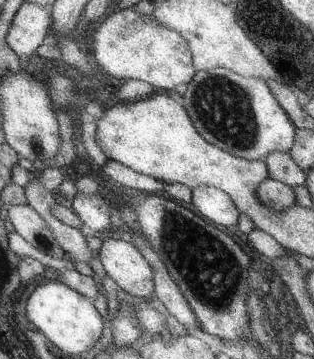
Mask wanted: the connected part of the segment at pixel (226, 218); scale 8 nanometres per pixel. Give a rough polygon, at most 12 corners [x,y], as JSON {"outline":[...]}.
{"outline":[[218,187],[192,190],[191,203],[220,227],[236,225],[240,211]]}

